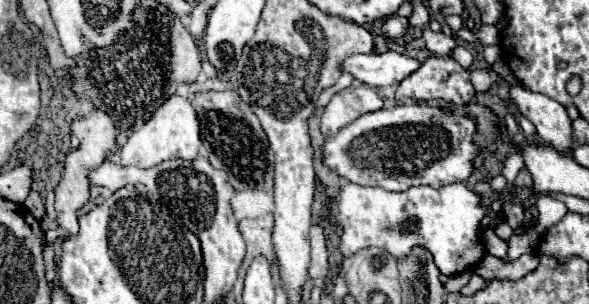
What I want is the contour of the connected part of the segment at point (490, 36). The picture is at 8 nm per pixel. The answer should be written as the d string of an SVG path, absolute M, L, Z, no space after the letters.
M482 25L475 35L476 42L483 46L496 45L500 42L500 32L495 25Z

